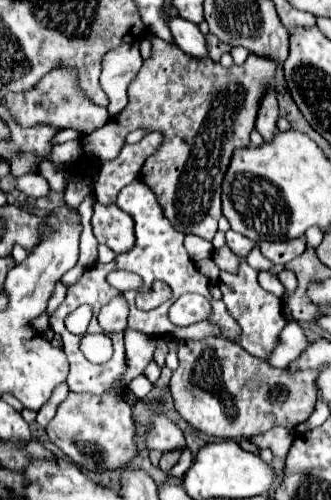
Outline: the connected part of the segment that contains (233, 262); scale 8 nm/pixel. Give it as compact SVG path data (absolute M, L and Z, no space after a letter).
M223 246L223 248L219 248L219 250L215 250L213 252L213 262L221 268L221 270L227 270L227 272L233 272L233 274L237 274L237 268L239 268L239 256L235 256L233 252L231 252L231 248L229 246Z

